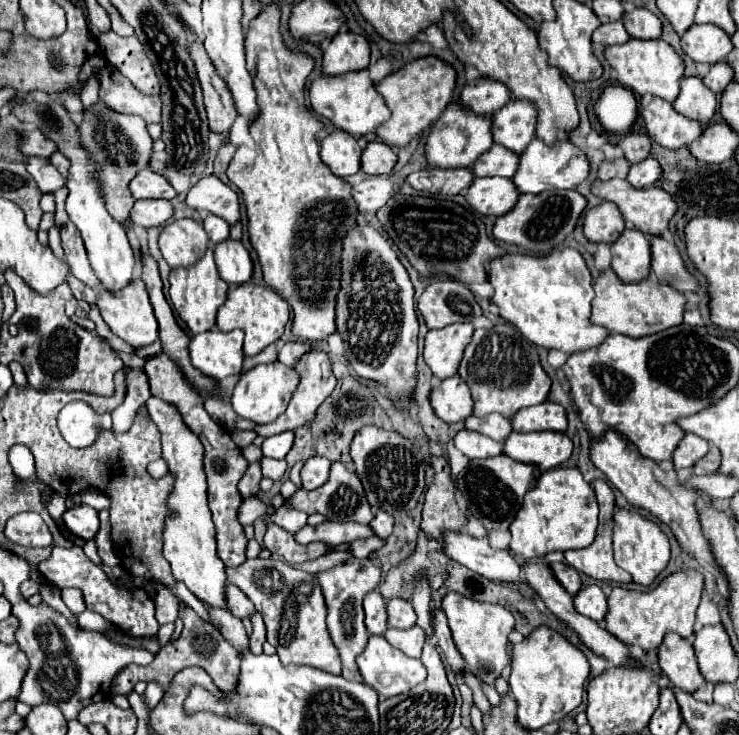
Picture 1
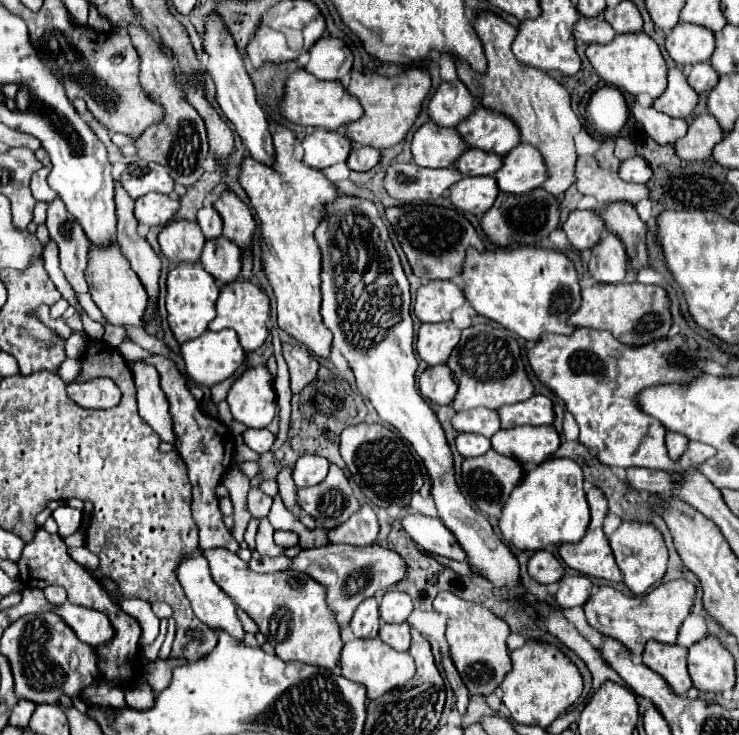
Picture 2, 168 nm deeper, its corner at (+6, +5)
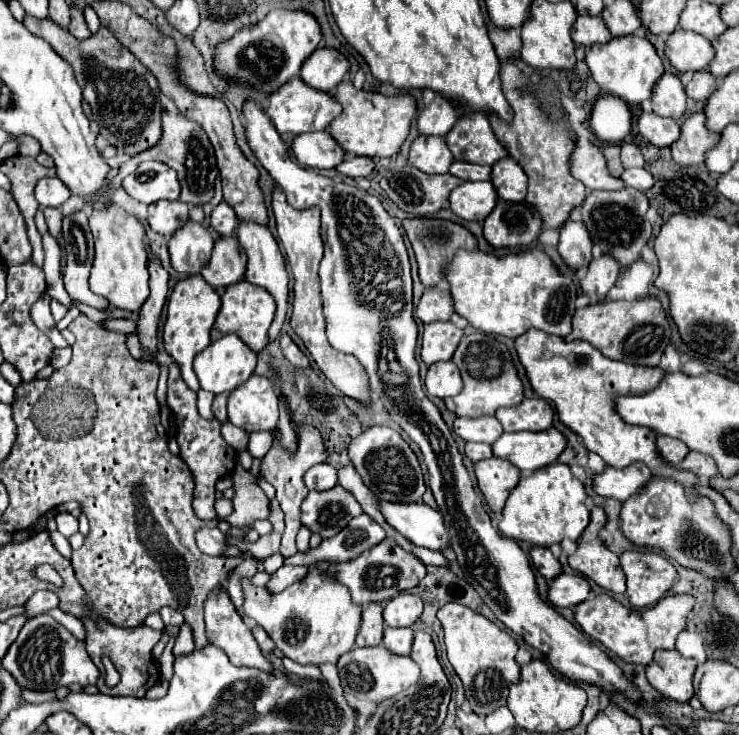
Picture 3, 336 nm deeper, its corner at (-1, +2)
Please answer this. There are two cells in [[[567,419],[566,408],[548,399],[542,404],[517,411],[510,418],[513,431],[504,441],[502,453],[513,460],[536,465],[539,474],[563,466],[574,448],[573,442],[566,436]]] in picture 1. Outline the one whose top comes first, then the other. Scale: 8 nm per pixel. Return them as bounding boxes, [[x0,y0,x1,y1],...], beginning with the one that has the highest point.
[[510,400,568,433],[502,431,574,474]]

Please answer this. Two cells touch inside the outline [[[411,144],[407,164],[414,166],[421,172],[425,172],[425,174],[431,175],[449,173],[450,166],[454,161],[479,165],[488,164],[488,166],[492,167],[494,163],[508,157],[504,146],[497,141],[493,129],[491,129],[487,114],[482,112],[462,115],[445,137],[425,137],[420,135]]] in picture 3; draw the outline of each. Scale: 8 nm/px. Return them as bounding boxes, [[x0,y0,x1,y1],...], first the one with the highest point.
[[445,112,508,166],[407,135,454,174]]

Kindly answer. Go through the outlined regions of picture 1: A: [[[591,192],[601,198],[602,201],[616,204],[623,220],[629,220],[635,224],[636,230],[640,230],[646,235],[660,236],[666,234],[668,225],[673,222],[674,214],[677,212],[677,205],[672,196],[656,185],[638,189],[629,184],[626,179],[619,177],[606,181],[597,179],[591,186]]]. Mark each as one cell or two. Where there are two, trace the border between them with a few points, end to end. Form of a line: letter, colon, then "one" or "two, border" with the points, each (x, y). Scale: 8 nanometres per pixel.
A: one

